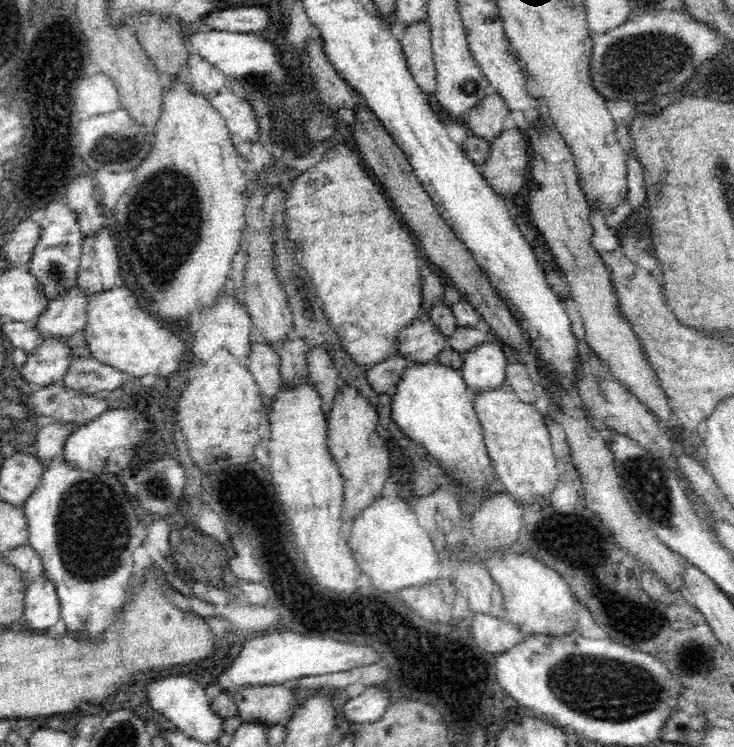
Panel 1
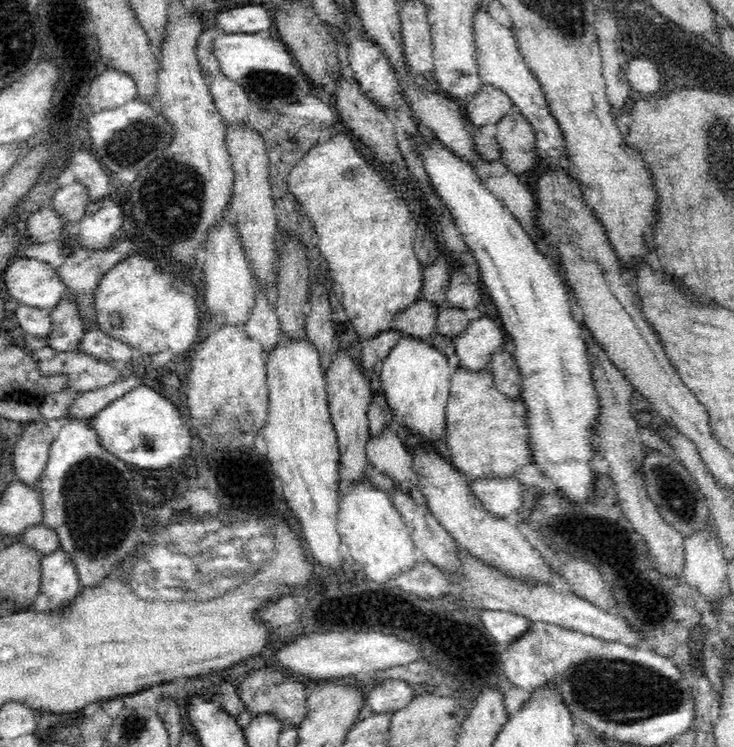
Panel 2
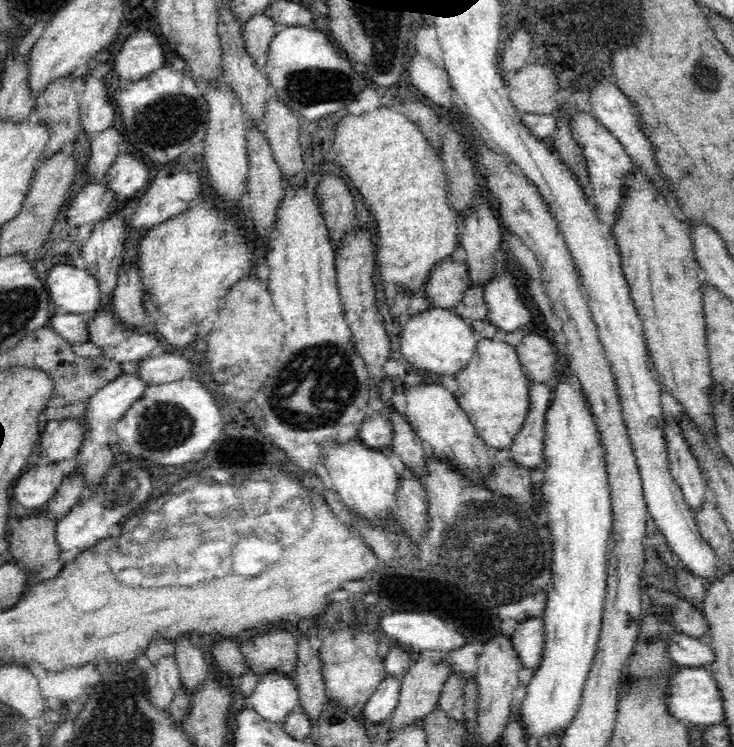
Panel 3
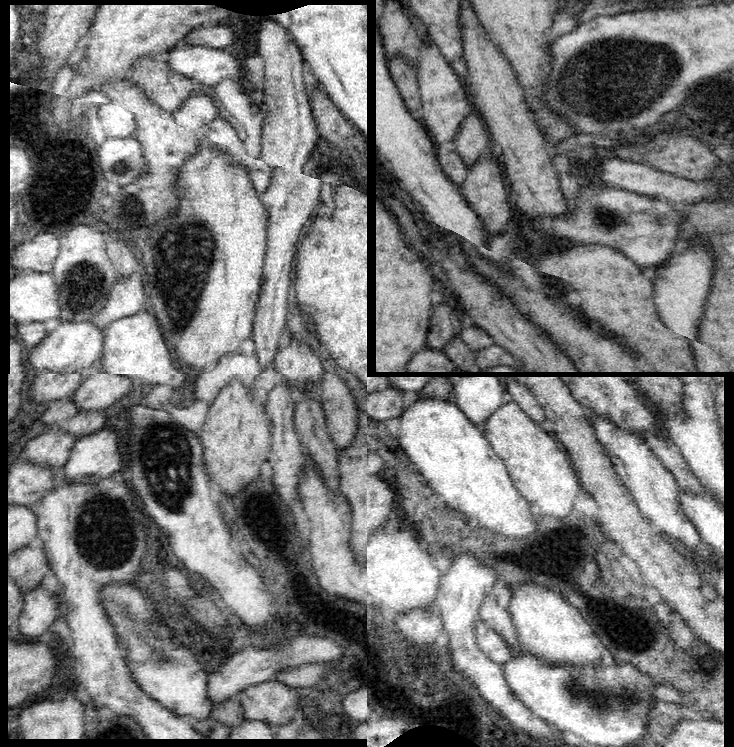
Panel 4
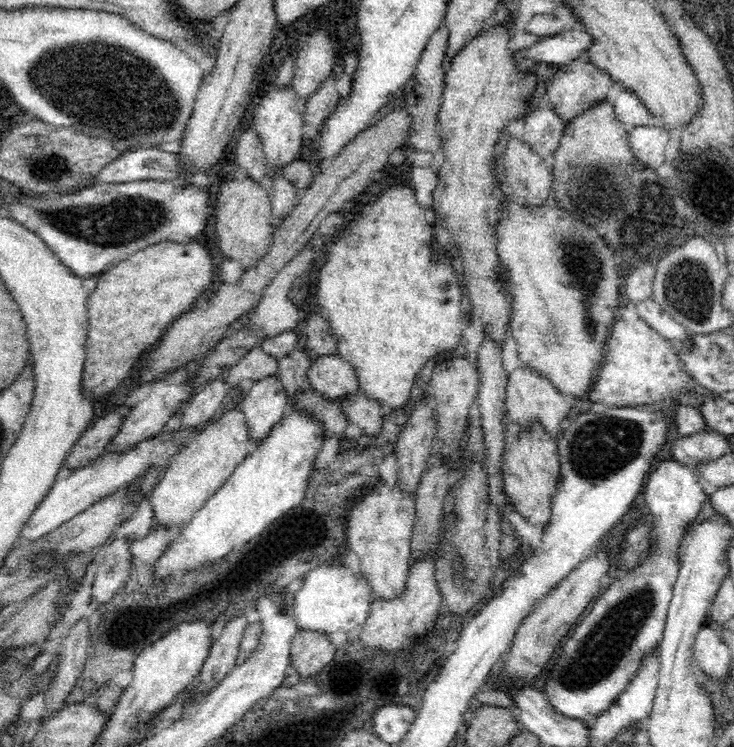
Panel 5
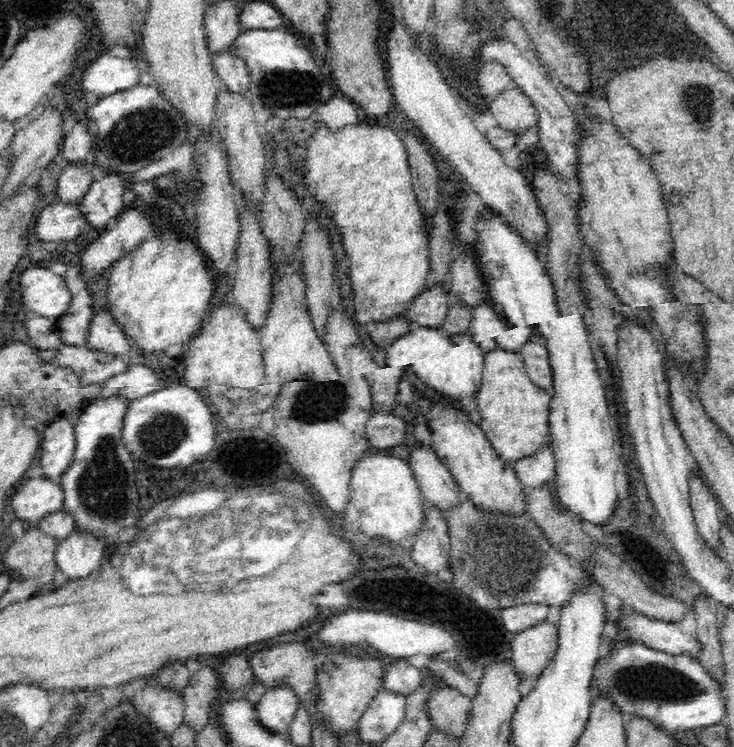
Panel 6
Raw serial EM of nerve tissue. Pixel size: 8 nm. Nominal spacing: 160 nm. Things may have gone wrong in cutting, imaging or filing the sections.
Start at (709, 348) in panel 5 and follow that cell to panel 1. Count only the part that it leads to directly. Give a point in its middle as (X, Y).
(66, 316)

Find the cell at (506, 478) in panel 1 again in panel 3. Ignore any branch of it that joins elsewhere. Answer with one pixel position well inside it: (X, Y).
(493, 389)

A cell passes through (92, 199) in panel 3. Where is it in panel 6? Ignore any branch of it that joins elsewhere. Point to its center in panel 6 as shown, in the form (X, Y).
(61, 221)

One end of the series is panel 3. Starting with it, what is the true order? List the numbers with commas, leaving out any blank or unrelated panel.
3, 6, 2, 1, 4, 5

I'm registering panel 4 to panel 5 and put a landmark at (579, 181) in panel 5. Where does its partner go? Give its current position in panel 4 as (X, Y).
(180, 197)

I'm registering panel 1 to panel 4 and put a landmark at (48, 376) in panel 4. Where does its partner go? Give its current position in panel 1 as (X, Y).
(18, 387)

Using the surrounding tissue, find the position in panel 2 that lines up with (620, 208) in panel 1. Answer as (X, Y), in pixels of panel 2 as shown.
(622, 219)

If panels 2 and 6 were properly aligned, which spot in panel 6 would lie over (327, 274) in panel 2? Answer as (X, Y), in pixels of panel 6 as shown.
(323, 283)

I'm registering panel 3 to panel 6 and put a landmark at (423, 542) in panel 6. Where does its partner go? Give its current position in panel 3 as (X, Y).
(412, 543)

